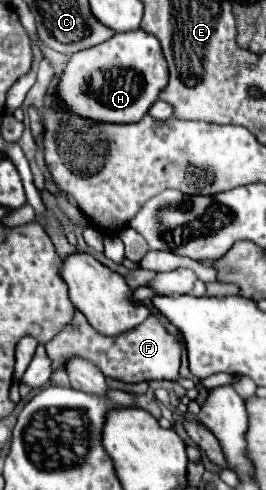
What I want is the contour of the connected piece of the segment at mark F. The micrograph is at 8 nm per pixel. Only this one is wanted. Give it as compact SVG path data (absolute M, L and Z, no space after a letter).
M75 308L73 320L69 322L69 326L65 326L53 340L49 340L45 348L47 348L49 358L53 360L53 368L63 366L63 362L69 356L81 356L81 358L89 358L95 366L99 366L107 378L127 382L127 384L149 382L149 380L171 380L178 382L185 389L194 388L197 382L207 389L213 389L232 383L232 376L226 373L214 374L199 380L181 378L179 375L179 364L181 364L179 334L171 334L167 326L153 314L149 315L143 324L135 326L133 330L111 338L111 336L99 334L87 322L87 318Z

